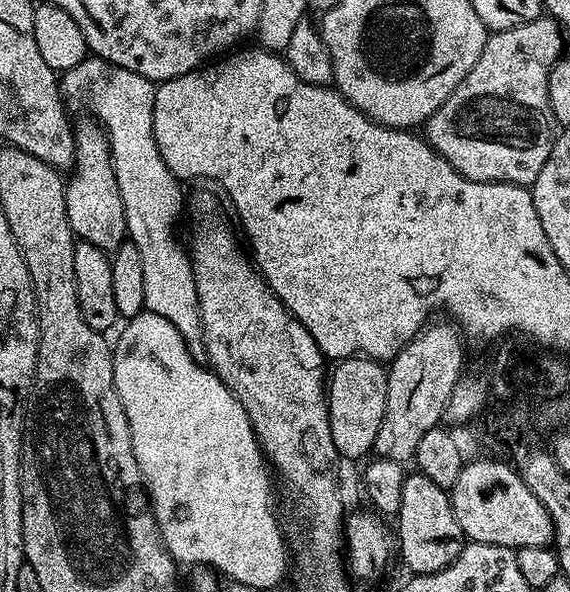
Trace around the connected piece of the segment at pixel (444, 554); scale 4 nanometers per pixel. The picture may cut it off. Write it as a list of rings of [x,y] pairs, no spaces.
[[[416,471],[406,472],[395,521],[395,545],[410,574],[434,573],[447,567],[459,555],[463,534],[459,523],[455,523],[455,511],[449,502],[448,492],[439,487],[439,483],[431,483],[427,475]]]

